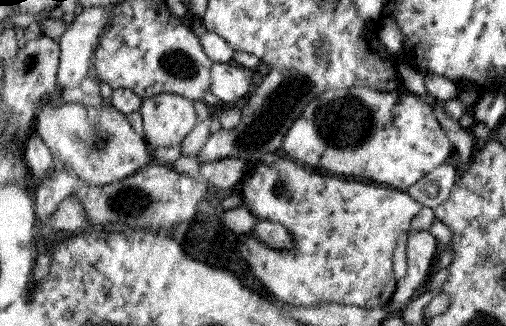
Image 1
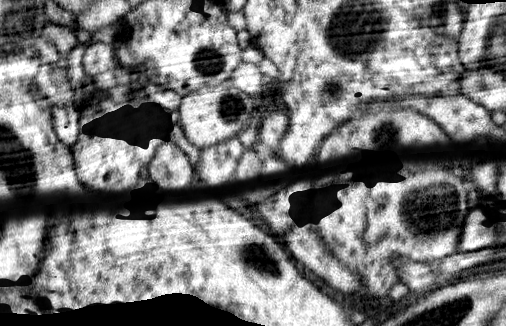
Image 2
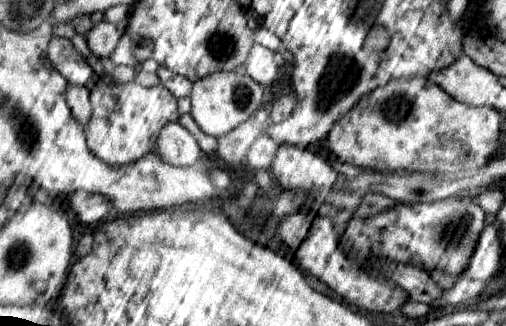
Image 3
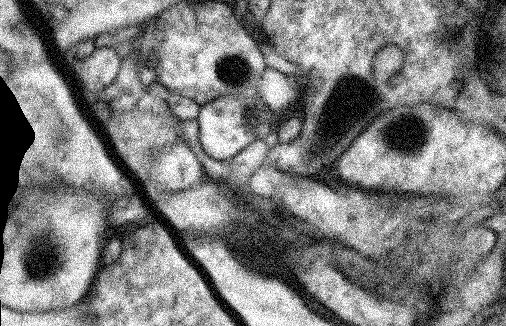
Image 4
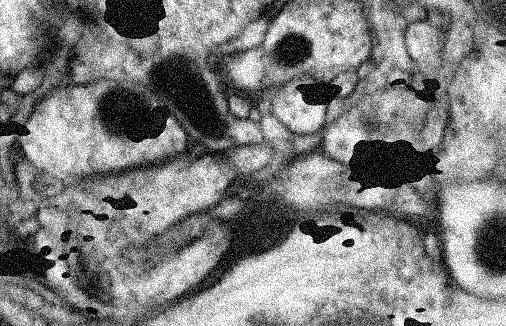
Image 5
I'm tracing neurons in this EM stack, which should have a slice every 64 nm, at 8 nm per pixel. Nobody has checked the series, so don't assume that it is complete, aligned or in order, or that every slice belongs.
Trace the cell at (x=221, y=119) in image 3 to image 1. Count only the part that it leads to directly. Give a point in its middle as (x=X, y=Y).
(x=167, y=118)

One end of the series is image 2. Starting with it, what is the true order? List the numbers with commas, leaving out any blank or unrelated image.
2, 3, 4, 5, 1

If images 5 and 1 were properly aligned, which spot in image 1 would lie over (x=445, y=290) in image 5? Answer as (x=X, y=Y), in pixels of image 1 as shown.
(x=28, y=307)

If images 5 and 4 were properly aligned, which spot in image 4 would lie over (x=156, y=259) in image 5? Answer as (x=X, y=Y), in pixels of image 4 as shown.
(x=369, y=283)

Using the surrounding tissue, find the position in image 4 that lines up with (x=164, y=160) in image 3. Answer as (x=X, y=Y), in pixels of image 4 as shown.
(x=167, y=185)

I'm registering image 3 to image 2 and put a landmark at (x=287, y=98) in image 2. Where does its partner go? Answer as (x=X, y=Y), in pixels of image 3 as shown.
(x=298, y=81)

